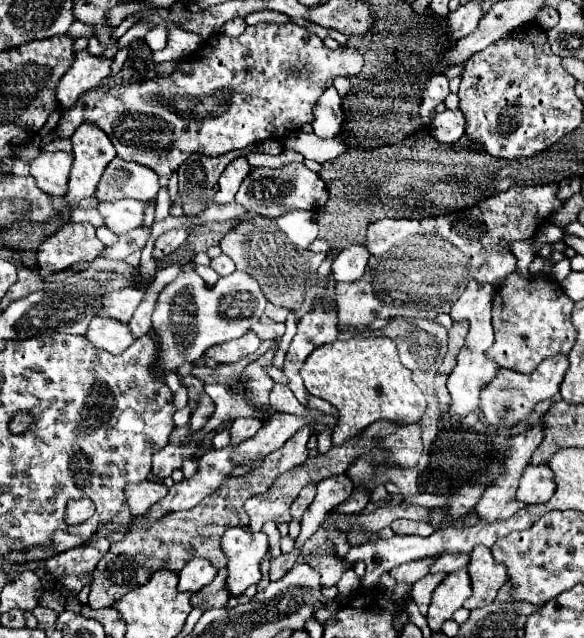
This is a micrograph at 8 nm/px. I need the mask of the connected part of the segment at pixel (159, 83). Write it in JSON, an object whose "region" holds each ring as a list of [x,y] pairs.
{"region":[[[257,23],[247,27],[239,37],[217,33],[217,37],[207,39],[197,53],[179,61],[175,71],[167,77],[155,75],[143,83],[101,85],[89,89],[79,97],[75,107],[61,117],[55,131],[59,137],[71,137],[83,123],[97,125],[113,141],[115,151],[123,161],[147,165],[157,173],[161,187],[165,187],[169,177],[191,153],[219,157],[265,139],[285,139],[289,133],[299,131],[301,125],[313,123],[313,107],[323,95],[323,89],[331,87],[333,79],[339,75],[357,77],[361,67],[363,57],[355,49],[327,49],[307,27],[295,23]]]}

